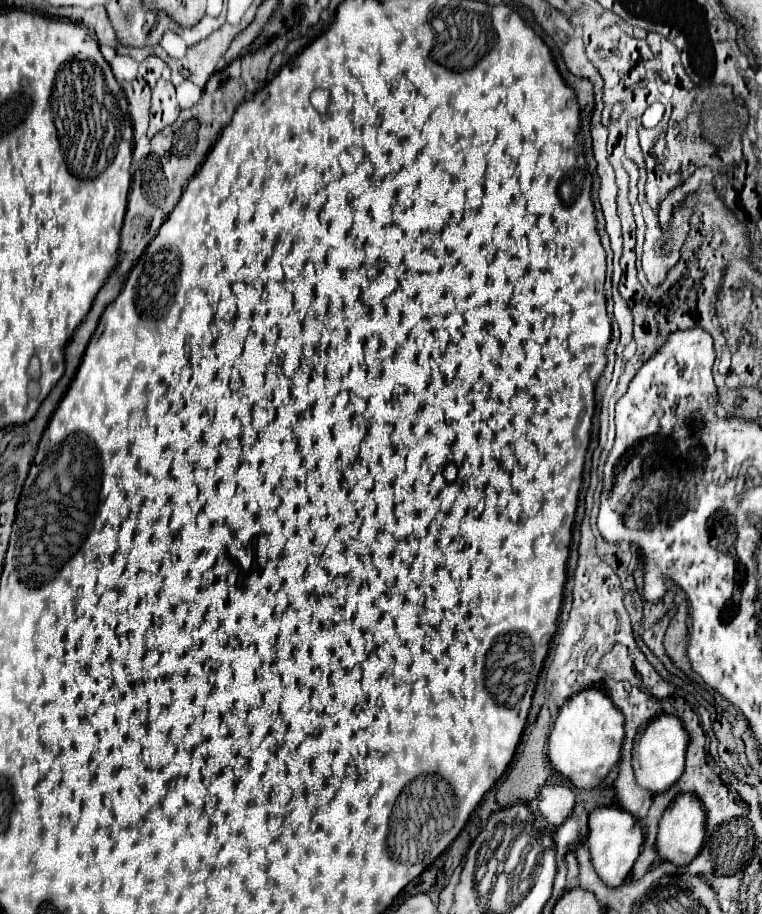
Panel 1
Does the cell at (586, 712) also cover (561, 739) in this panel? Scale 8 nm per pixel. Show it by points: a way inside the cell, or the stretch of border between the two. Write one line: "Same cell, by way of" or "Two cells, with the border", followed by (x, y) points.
Same cell, by way of (578, 731)

